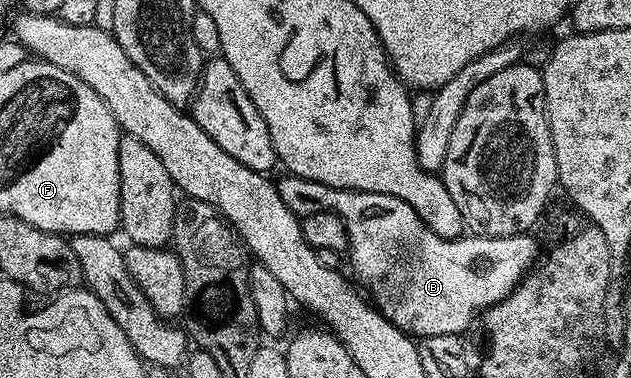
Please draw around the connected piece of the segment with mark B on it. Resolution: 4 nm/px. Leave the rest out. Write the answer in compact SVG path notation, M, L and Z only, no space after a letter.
M284 176L282 180L275 181L276 189L296 216L303 218L310 214L333 211L340 217L347 230L347 261L349 258L355 276L368 286L375 307L403 332L419 339L445 334L465 335L475 319L477 321L482 313L510 295L537 259L538 244L532 234L465 234L458 239L446 240L434 234L414 208L396 195L378 194L376 191L350 191L303 179L301 176Z

